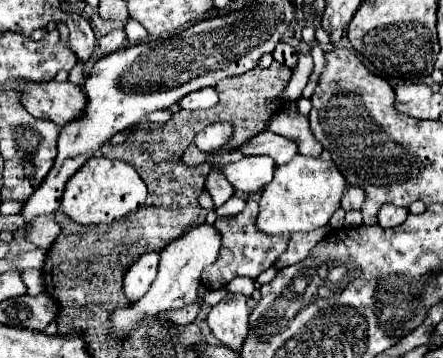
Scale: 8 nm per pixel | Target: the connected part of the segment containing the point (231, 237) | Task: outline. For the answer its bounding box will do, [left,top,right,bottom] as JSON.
[202,201,290,289]

